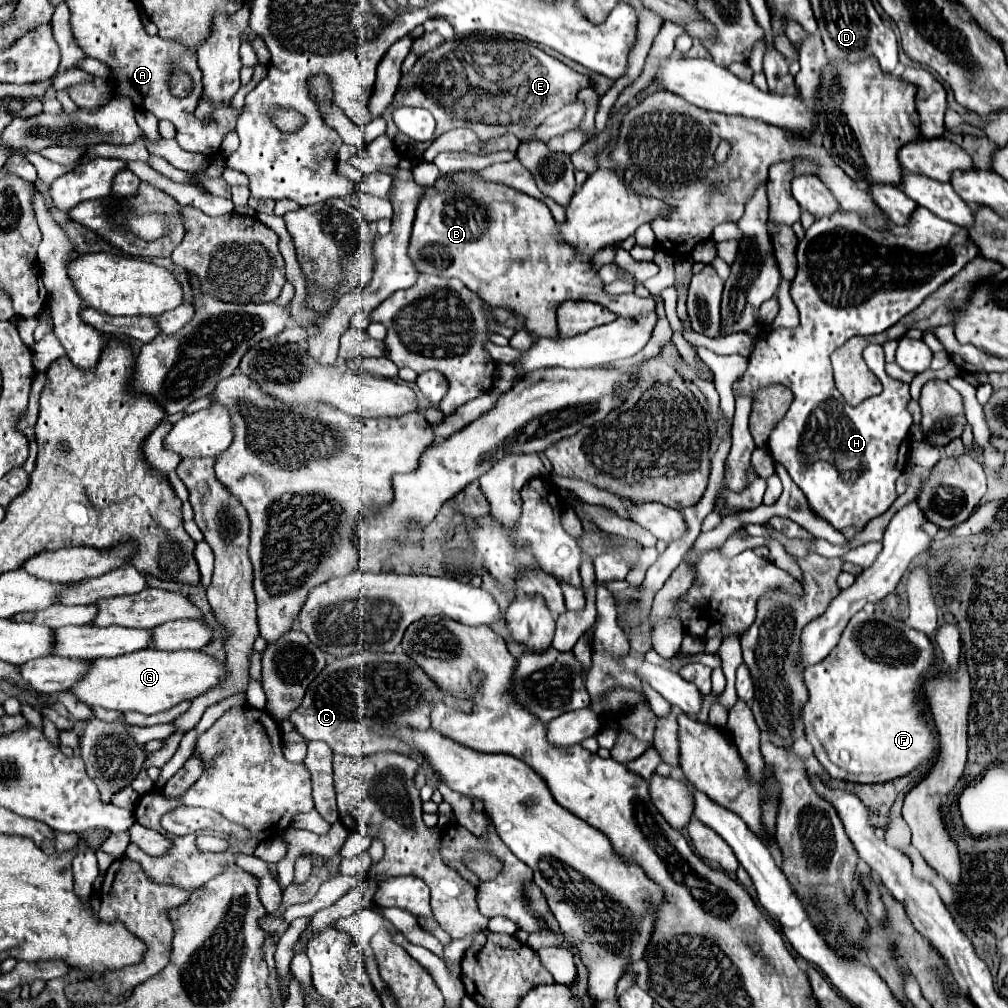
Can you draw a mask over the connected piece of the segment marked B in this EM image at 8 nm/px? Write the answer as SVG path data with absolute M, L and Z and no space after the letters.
M469 171L443 173L433 185L423 187L409 253L413 259L417 259L417 267L421 273L455 277L467 289L477 293L487 305L495 309L509 309L509 313L513 311L523 317L523 329L527 329L533 339L559 337L555 313L557 307L567 299L595 301L619 317L627 319L638 319L640 315L655 309L653 297L641 298L633 292L617 297L607 295L603 291L605 283L601 281L599 271L593 267L591 257L585 257L585 253L577 253L573 245L561 241L559 227L543 201L529 197L517 189L497 185L493 181L481 181L481 177L469 177Z

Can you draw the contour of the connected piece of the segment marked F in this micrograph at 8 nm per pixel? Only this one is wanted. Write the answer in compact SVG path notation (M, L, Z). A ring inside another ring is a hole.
M875 607L873 613L861 611L861 617L853 617L849 621L839 645L825 661L805 669L803 679L809 691L809 699L801 709L805 737L811 743L819 763L833 779L853 783L885 783L903 777L921 763L933 759L935 737L921 713L921 683L925 681L933 661L933 645L925 633L911 629L903 621L887 615L881 607Z

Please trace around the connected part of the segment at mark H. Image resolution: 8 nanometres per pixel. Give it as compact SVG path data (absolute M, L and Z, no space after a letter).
M917 207L905 227L893 225L889 221L887 231L875 231L867 227L855 213L839 213L843 211L817 219L807 229L803 241L799 241L799 271L791 285L791 297L799 309L801 325L797 329L775 329L771 333L761 333L755 351L749 357L749 367L743 373L743 379L733 383L733 395L745 395L755 401L755 391L761 387L779 383L791 389L793 403L783 419L771 429L768 450L805 493L811 509L819 517L827 519L835 529L843 531L845 527L867 525L873 517L885 513L899 497L895 491L895 481L907 463L907 433L913 419L907 411L907 401L911 399L910 386L891 379L885 373L881 345L869 344L863 357L871 371L879 377L883 391L871 399L865 399L865 403L859 403L857 407L847 405L847 401L835 389L829 355L855 335L881 333L897 323L901 319L901 311L905 317L915 307L919 307L927 295L959 273L979 253L979 249L971 241L967 229L935 217L925 207Z

